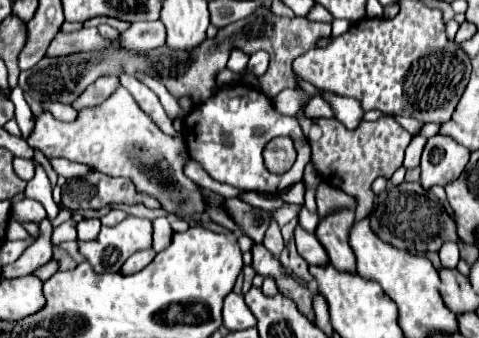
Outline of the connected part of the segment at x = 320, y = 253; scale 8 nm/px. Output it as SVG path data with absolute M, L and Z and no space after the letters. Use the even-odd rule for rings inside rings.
M298 226L294 230L294 238L296 238L296 246L302 258L306 258L308 264L316 264L316 266L324 266L328 262L328 254L324 250L324 246L318 242L318 238L310 232L306 232L302 226Z

